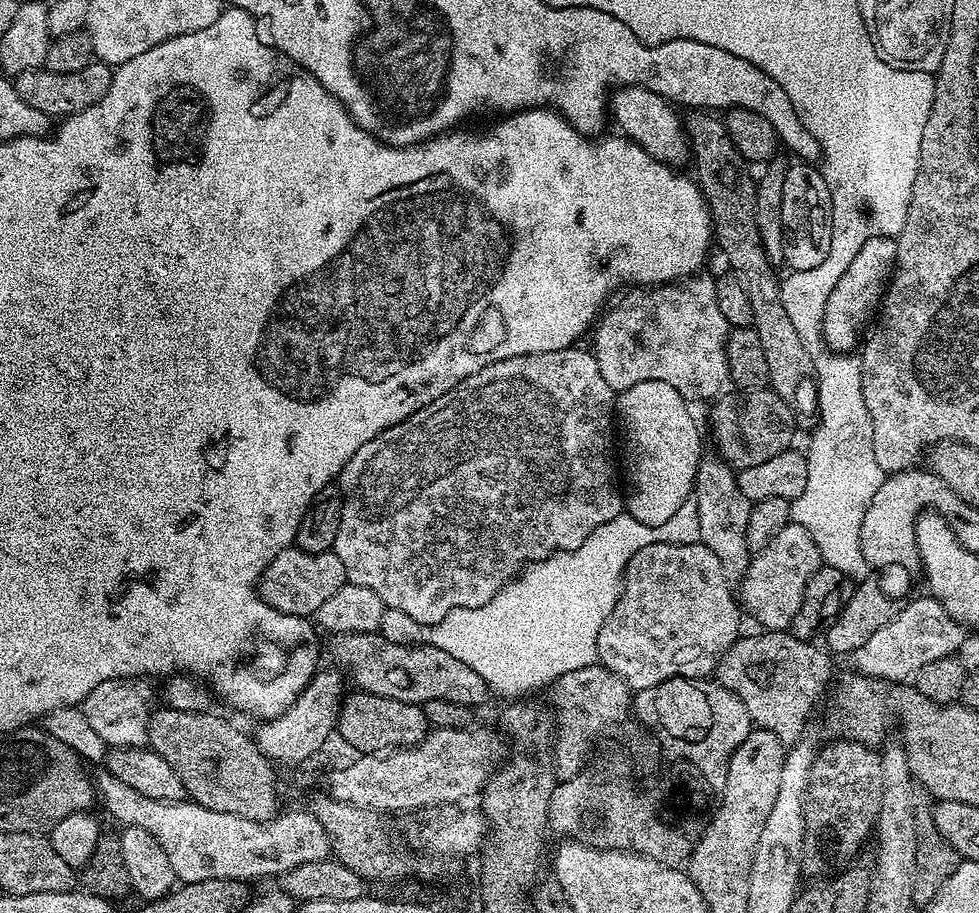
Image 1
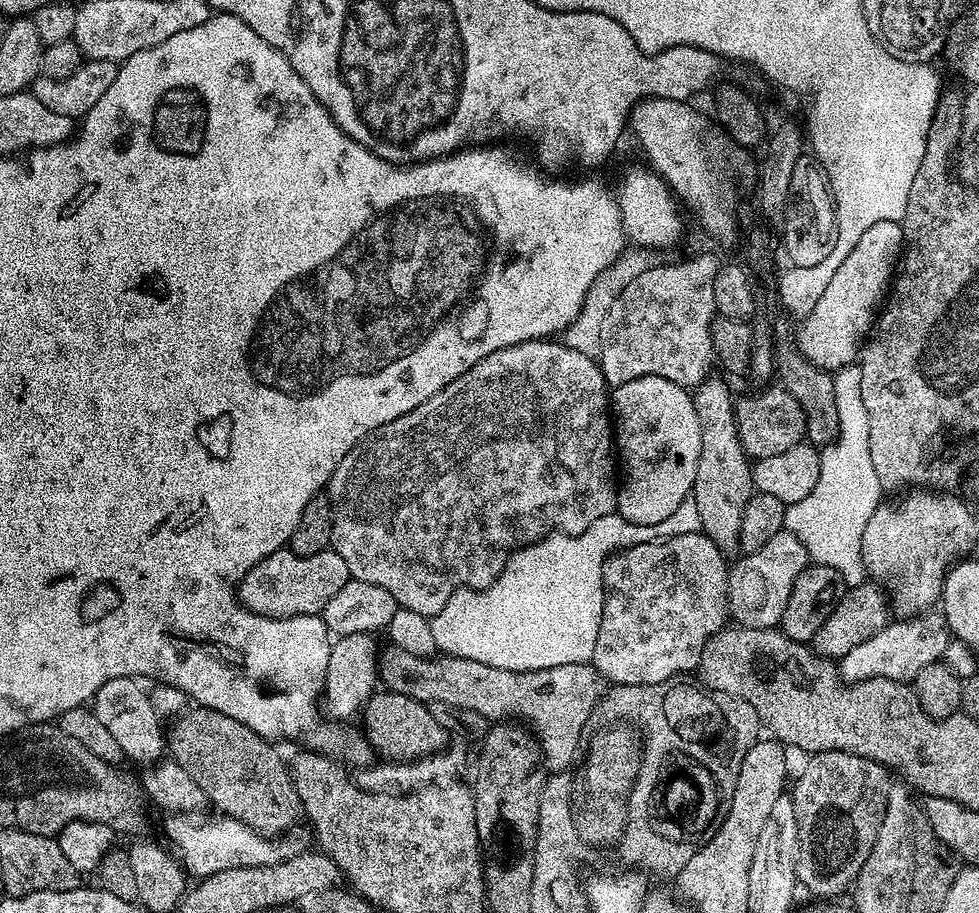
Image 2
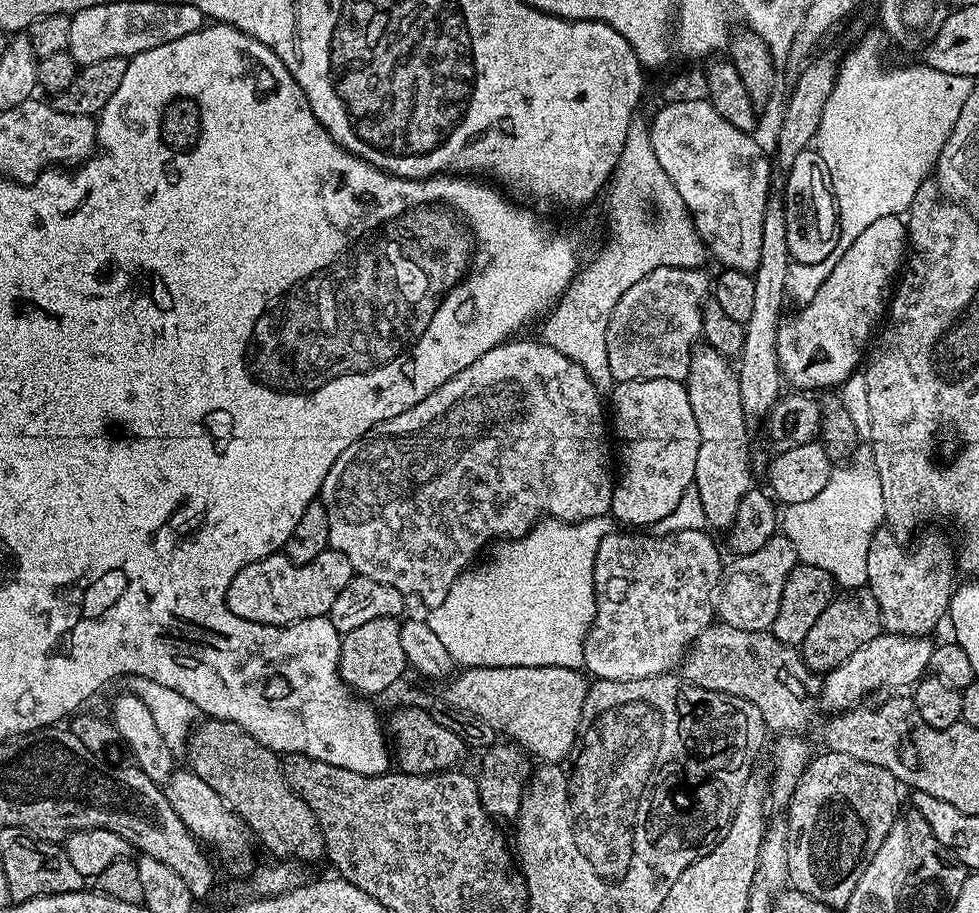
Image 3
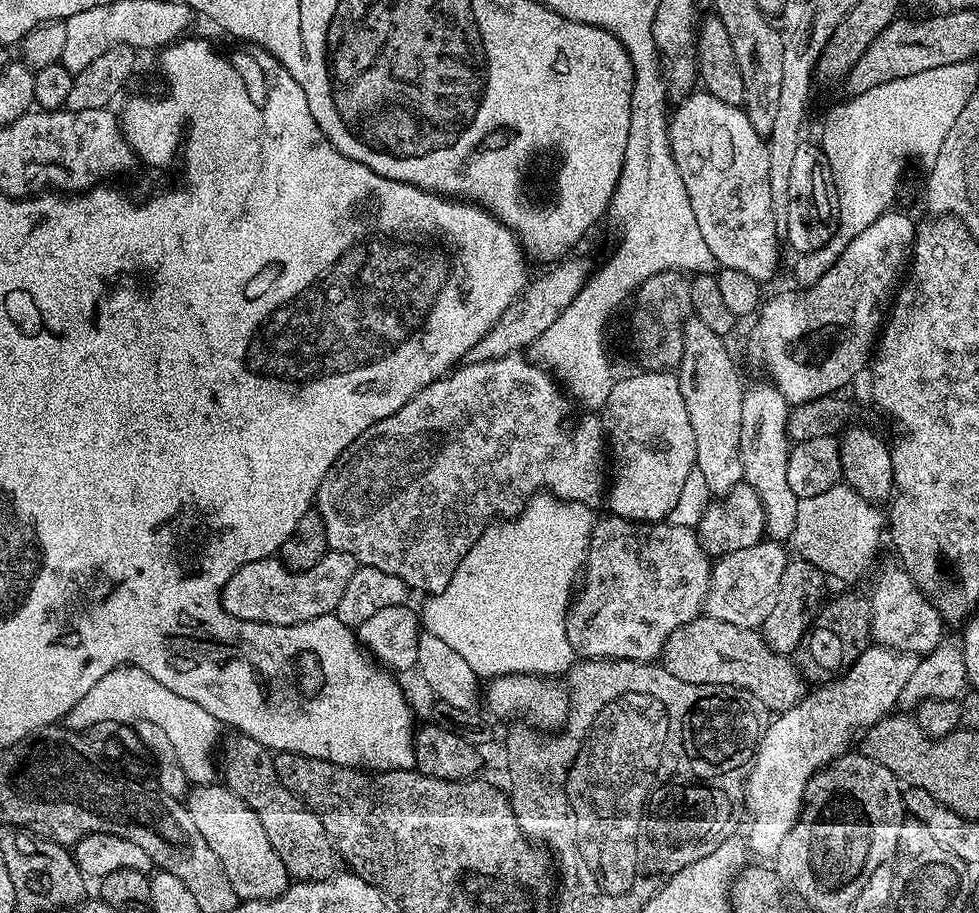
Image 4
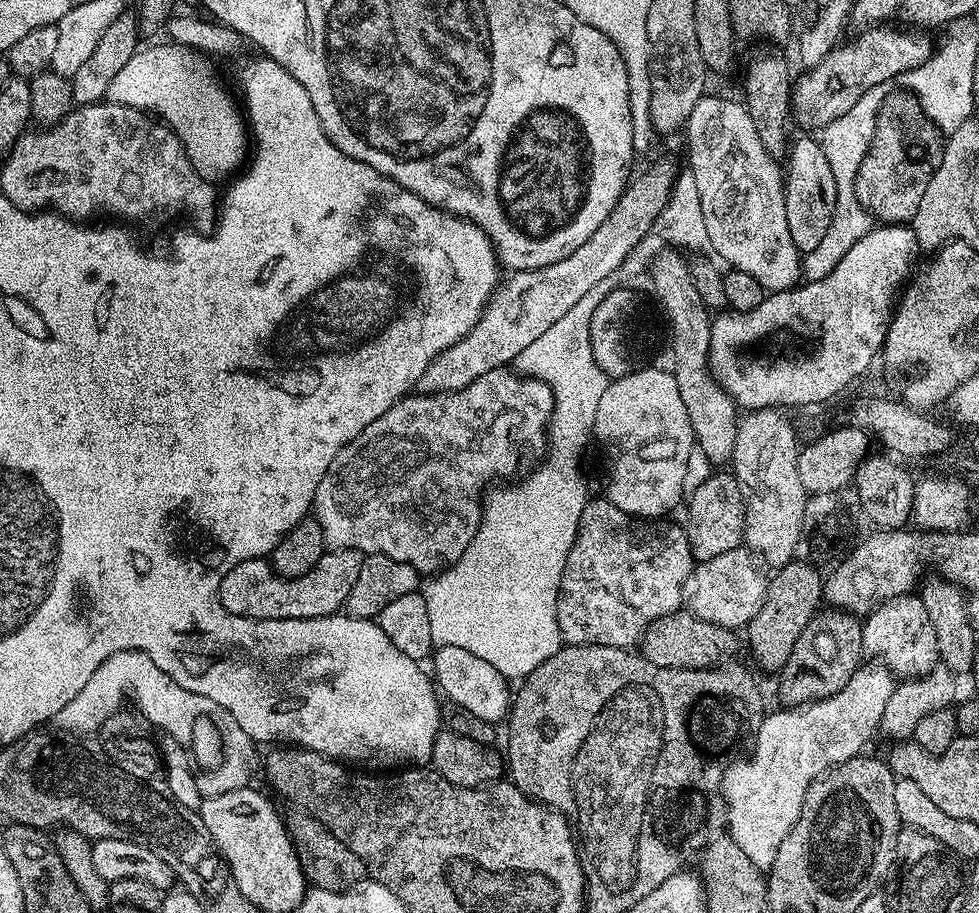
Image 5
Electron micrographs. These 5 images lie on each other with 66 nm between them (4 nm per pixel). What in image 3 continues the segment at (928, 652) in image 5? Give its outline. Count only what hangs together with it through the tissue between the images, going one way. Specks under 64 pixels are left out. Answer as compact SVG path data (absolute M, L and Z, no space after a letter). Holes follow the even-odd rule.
M878 530L872 535L870 550L866 558L866 574L868 591L874 594L874 598L880 607L880 622L885 633L894 636L923 636L936 628L936 623L947 613L948 603L952 600L954 583L952 584L952 572L955 571L954 548L947 544L940 536L928 536L921 544L913 543L905 546L897 540L891 532Z

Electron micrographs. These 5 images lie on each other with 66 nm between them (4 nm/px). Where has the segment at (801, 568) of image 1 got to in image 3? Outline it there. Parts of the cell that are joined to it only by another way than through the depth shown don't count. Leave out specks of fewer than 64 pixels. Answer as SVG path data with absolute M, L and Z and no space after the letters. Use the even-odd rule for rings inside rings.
M777 534L762 546L762 550L754 550L745 556L736 556L732 561L727 561L720 577L718 595L714 600L714 612L723 623L738 626L738 630L754 630L755 632L769 631L778 614L778 606L782 602L782 590L786 586L786 578L790 570L797 566L796 551L792 543L783 534Z

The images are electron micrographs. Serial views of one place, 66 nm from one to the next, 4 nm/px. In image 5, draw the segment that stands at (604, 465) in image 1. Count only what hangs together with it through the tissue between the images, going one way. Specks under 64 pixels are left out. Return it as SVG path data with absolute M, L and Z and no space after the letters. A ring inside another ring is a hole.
M507 367L490 370L485 376L470 382L468 386L457 392L430 392L405 396L393 408L386 410L386 414L382 414L382 418L370 422L370 426L366 426L366 430L362 430L362 434L358 434L358 438L351 440L337 454L334 462L330 462L322 482L318 482L314 519L322 526L325 545L332 550L353 548L373 556L394 558L394 562L409 564L414 571L421 574L439 573L458 558L462 558L466 546L470 546L480 525L482 497L489 485L493 483L491 480L495 476L510 475L520 464L520 451L528 452L531 448L543 449L545 447L546 433L548 424L552 421L553 410L554 398L550 386L546 386L546 382L535 380L529 376L517 375L515 371L509 370Z

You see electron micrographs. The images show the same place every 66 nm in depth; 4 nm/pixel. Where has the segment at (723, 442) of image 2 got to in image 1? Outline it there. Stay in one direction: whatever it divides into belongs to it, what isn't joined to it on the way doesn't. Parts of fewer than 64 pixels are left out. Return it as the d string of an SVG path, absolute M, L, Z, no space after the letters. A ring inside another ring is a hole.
M701 459L700 469L696 472L696 487L694 499L698 506L699 543L714 550L718 562L722 562L722 574L726 574L729 582L739 582L744 579L748 569L750 553L746 542L746 526L750 526L750 514L753 501L742 494L736 484L737 473L724 459Z

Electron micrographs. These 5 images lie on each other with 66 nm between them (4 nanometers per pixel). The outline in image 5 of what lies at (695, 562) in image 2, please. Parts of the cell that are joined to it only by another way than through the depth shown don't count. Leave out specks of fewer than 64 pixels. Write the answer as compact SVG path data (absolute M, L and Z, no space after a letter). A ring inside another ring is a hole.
M606 498L589 499L582 510L578 534L568 555L558 594L558 630L565 645L593 644L635 649L644 632L656 620L681 611L686 600L688 580L694 571L692 547L687 531L668 522L649 522L638 516L627 516Z

